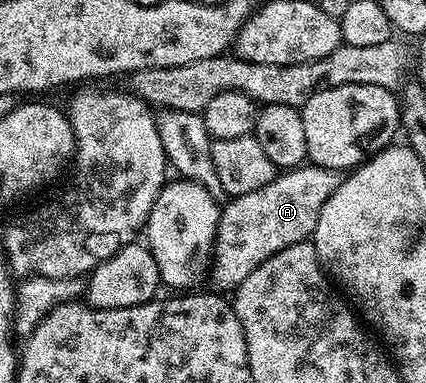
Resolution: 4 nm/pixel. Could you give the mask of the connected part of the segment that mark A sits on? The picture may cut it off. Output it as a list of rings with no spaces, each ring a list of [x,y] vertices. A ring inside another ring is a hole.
[[[306,163],[299,168],[279,172],[274,181],[268,183],[268,187],[260,187],[260,191],[230,197],[218,214],[212,254],[213,288],[233,291],[276,251],[282,251],[292,243],[310,241],[316,231],[316,219],[320,219],[320,207],[328,203],[332,191],[336,191],[343,180],[339,170]]]

